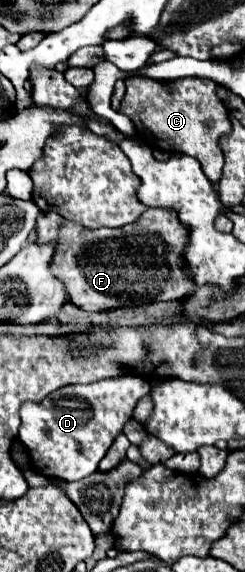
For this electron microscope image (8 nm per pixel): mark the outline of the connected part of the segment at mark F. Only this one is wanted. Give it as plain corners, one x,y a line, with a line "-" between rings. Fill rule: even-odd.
147,209
131,225
95,231
87,231
57,213
41,213
35,243
57,243
49,267
65,285
69,299
87,311
175,301
195,289
193,275
181,263
181,249
189,243
189,227
181,227
173,211

